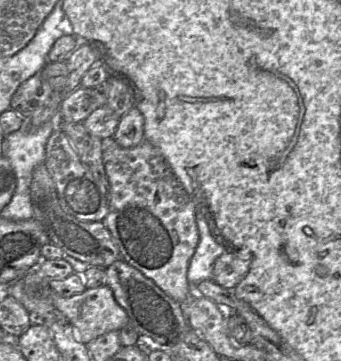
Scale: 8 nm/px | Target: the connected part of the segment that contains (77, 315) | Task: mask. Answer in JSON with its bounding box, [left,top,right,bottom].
[50,284,129,345]

